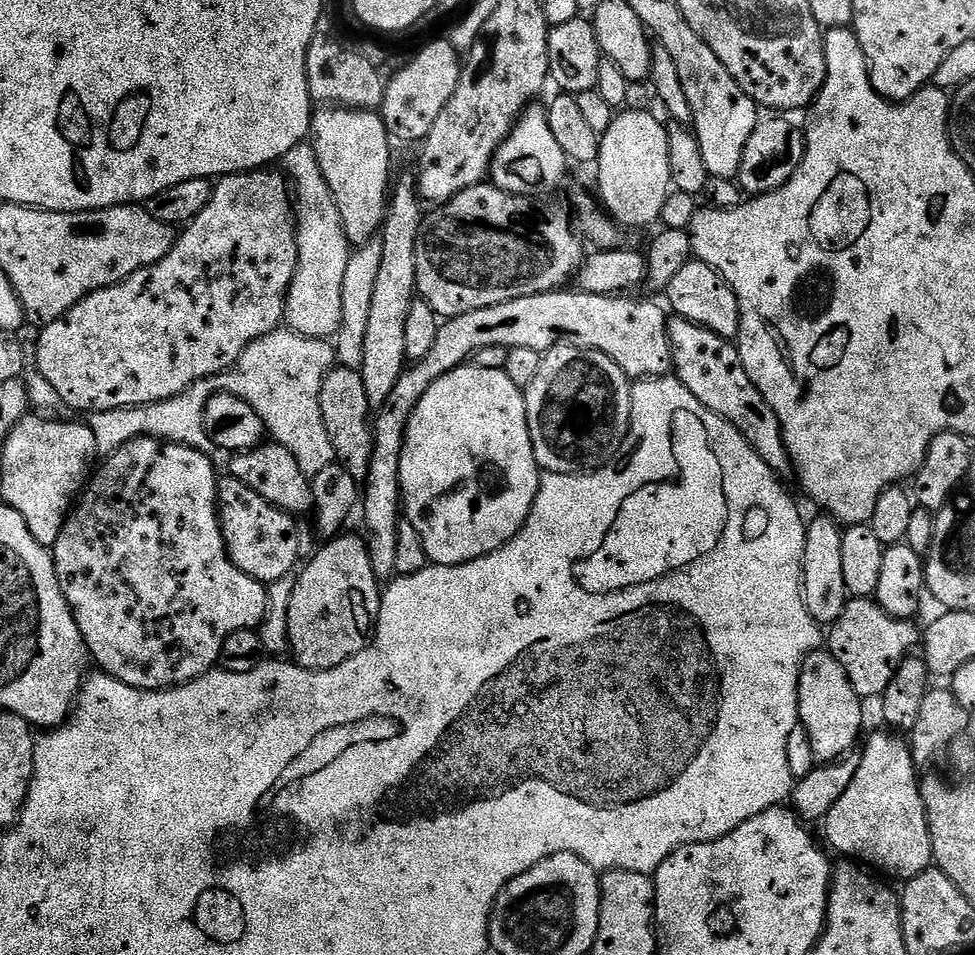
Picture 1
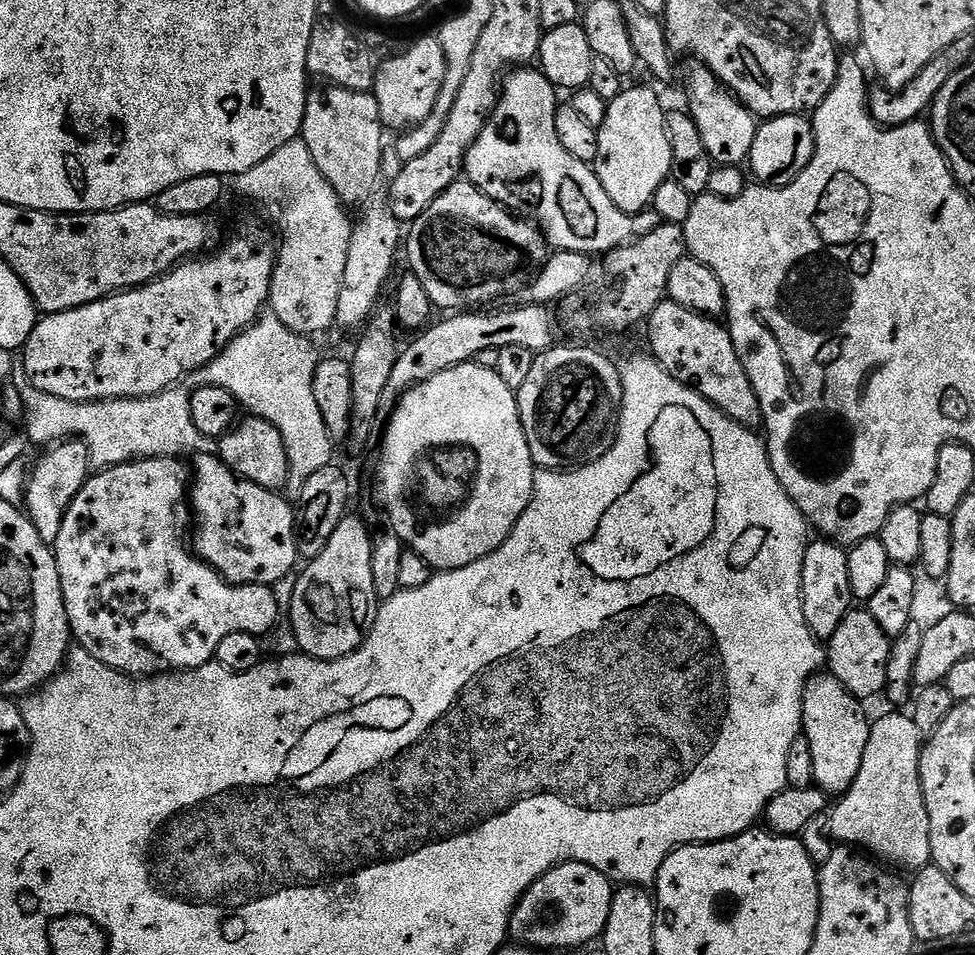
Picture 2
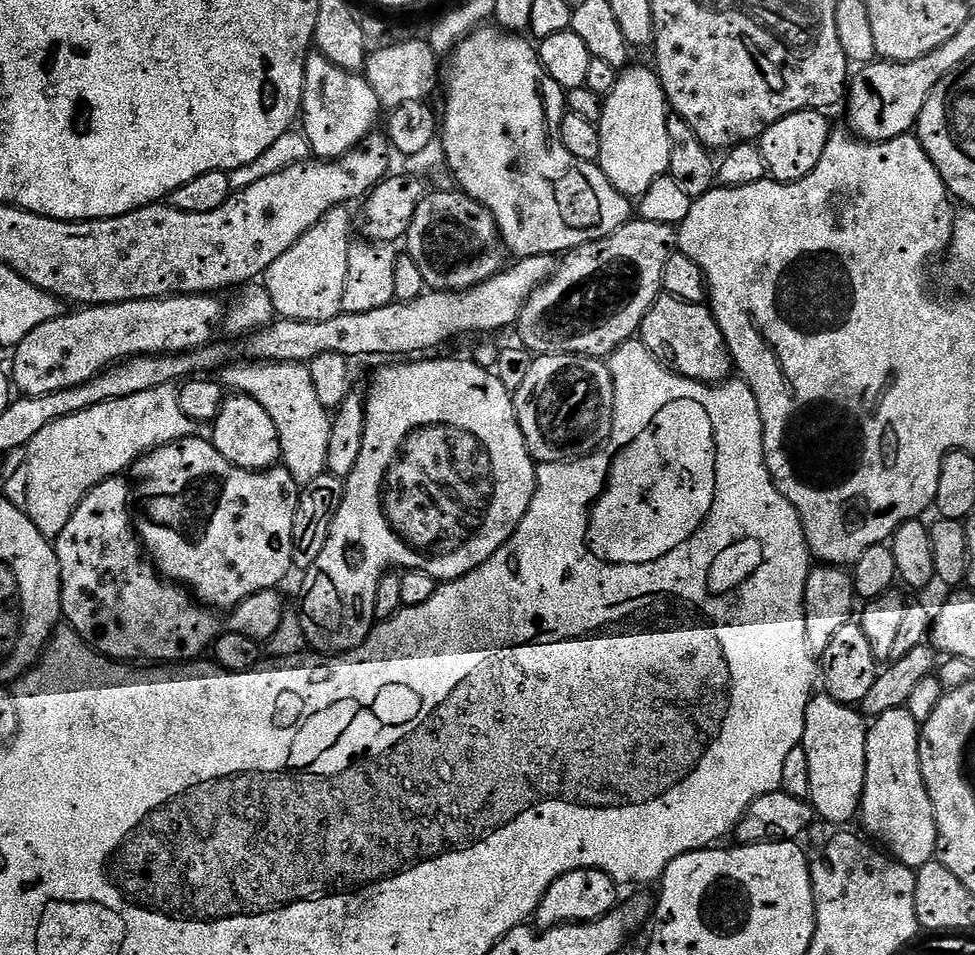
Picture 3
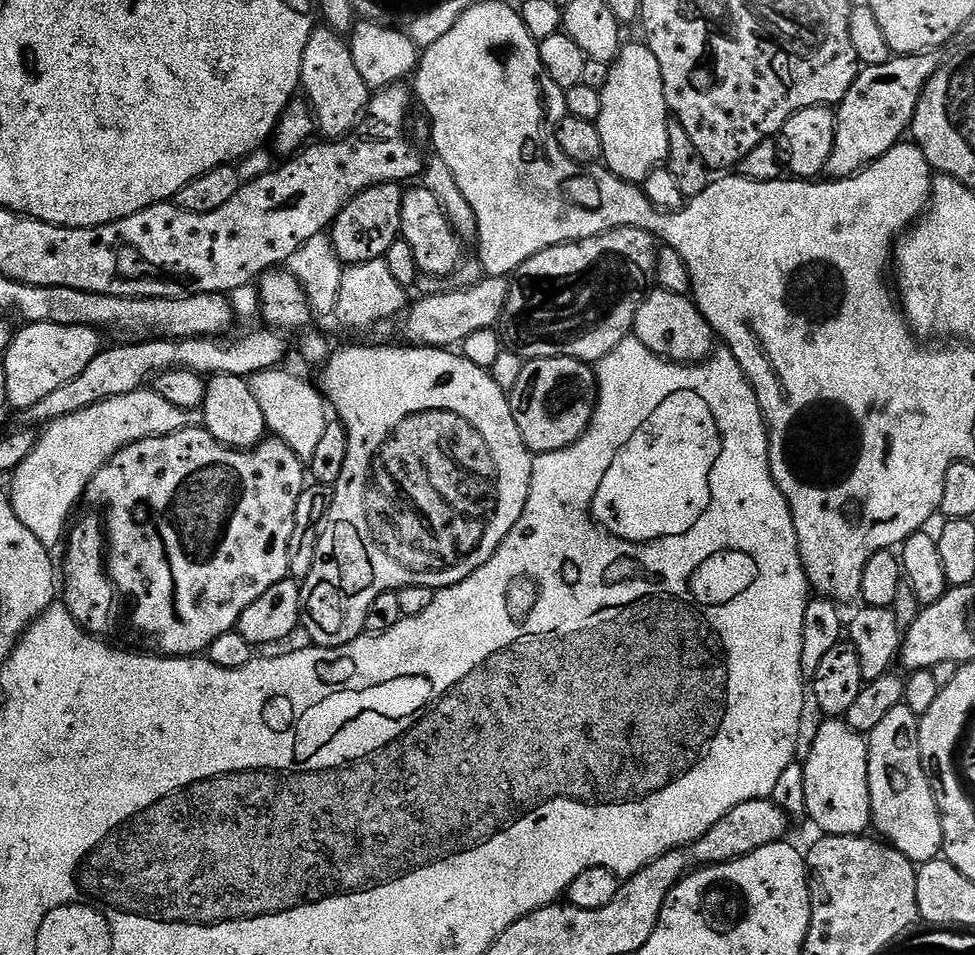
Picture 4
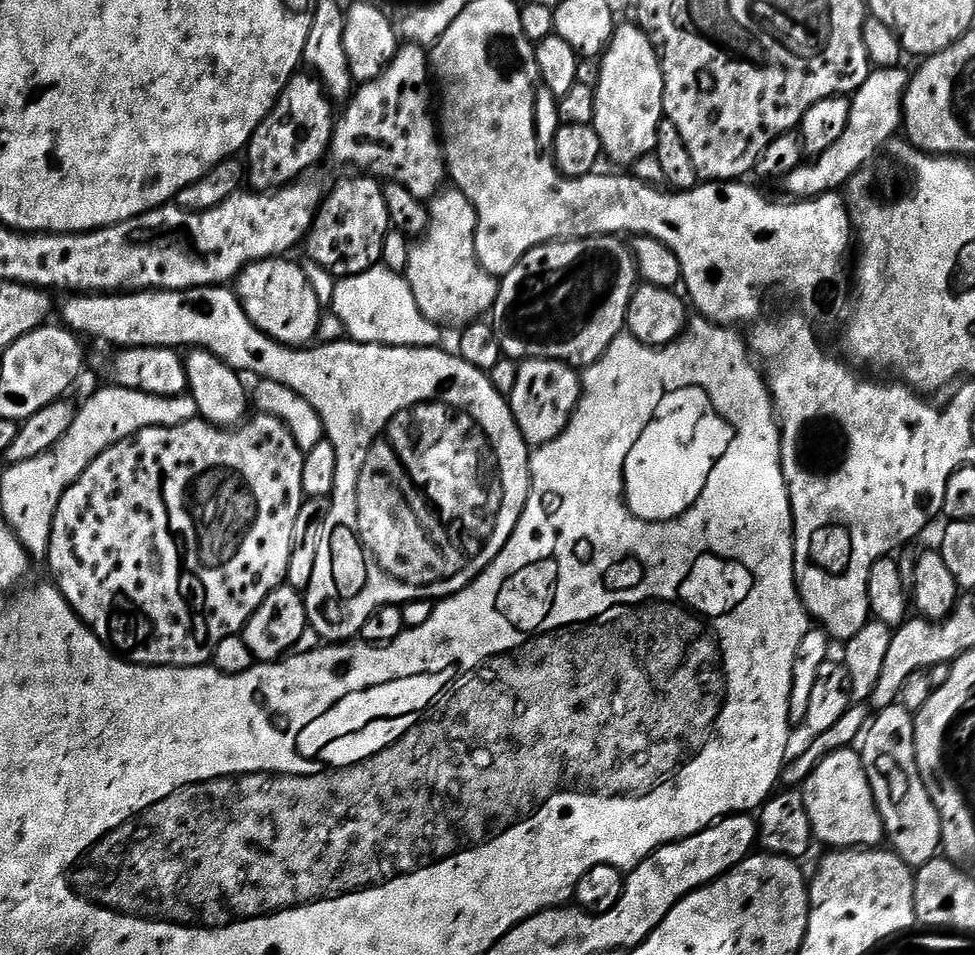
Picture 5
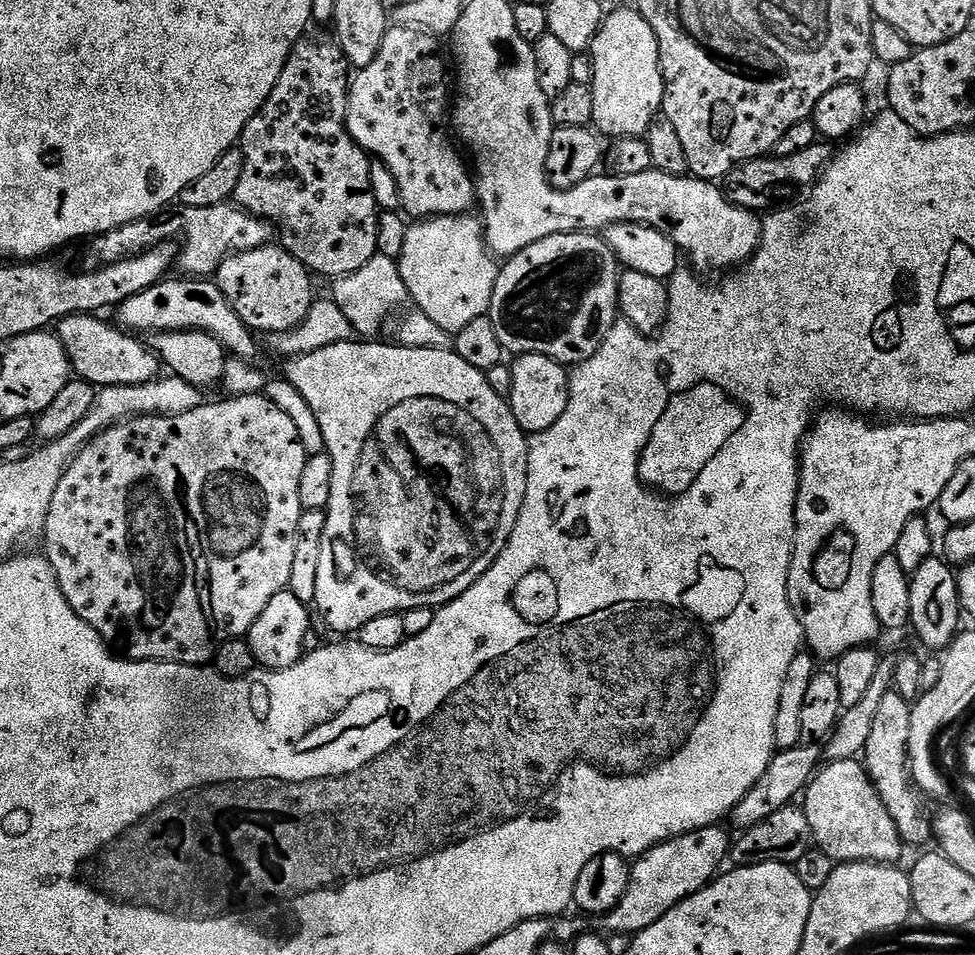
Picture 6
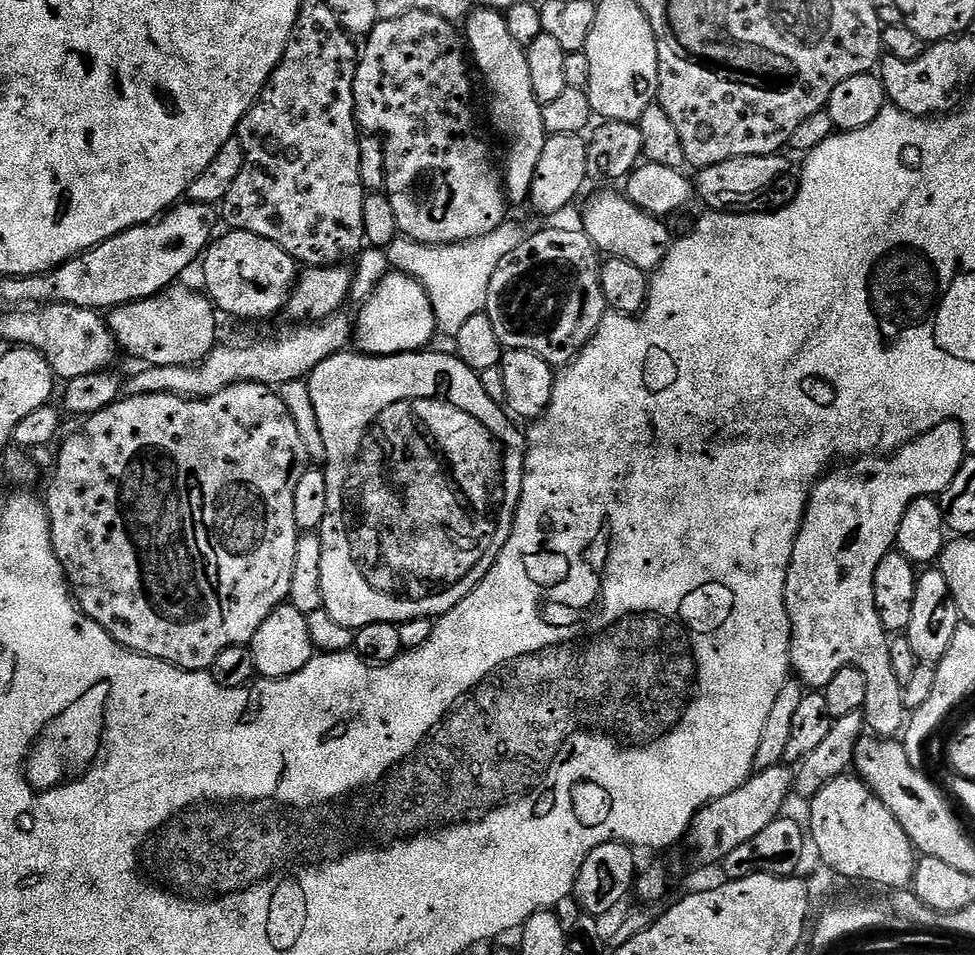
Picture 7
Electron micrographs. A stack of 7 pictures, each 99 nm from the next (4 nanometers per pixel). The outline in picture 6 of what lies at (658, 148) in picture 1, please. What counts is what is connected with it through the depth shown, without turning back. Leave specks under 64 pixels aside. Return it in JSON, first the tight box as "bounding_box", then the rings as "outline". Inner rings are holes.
{"bounding_box":[590,7,664,138],"outline":[[[635,7],[609,11],[604,25],[594,38],[590,55],[594,62],[595,131],[604,138],[644,137],[652,119],[661,115],[664,107],[664,75],[660,72],[658,38]]]}

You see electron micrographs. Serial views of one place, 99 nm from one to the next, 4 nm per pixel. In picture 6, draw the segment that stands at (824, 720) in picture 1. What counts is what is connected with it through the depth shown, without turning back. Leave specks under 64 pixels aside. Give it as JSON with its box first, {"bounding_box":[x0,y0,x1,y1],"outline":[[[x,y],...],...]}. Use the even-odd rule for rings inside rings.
{"bounding_box":[802,759,906,866],"outline":[[[859,759],[834,760],[825,763],[813,776],[811,784],[803,793],[802,807],[806,814],[806,822],[810,822],[813,845],[817,849],[820,847],[832,862],[853,864],[861,860],[867,864],[893,866],[901,863],[900,855],[906,851],[906,845],[898,834],[898,828],[894,826],[894,818],[890,818],[890,810],[886,810],[878,790],[873,786],[868,776],[868,769]]]}

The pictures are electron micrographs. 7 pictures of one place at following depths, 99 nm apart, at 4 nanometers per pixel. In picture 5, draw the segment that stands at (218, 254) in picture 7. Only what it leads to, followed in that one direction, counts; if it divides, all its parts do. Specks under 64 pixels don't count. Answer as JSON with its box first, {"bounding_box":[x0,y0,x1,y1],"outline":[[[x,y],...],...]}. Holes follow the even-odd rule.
{"bounding_box":[234,258,322,348],"outline":[[[292,258],[259,260],[246,265],[234,281],[234,291],[240,300],[240,305],[244,307],[244,312],[250,318],[250,322],[254,322],[254,326],[258,326],[258,330],[262,330],[280,344],[287,344],[289,348],[302,348],[311,345],[317,339],[322,305],[318,302],[318,294],[314,294],[314,286],[310,286],[303,267],[288,259]]]}

